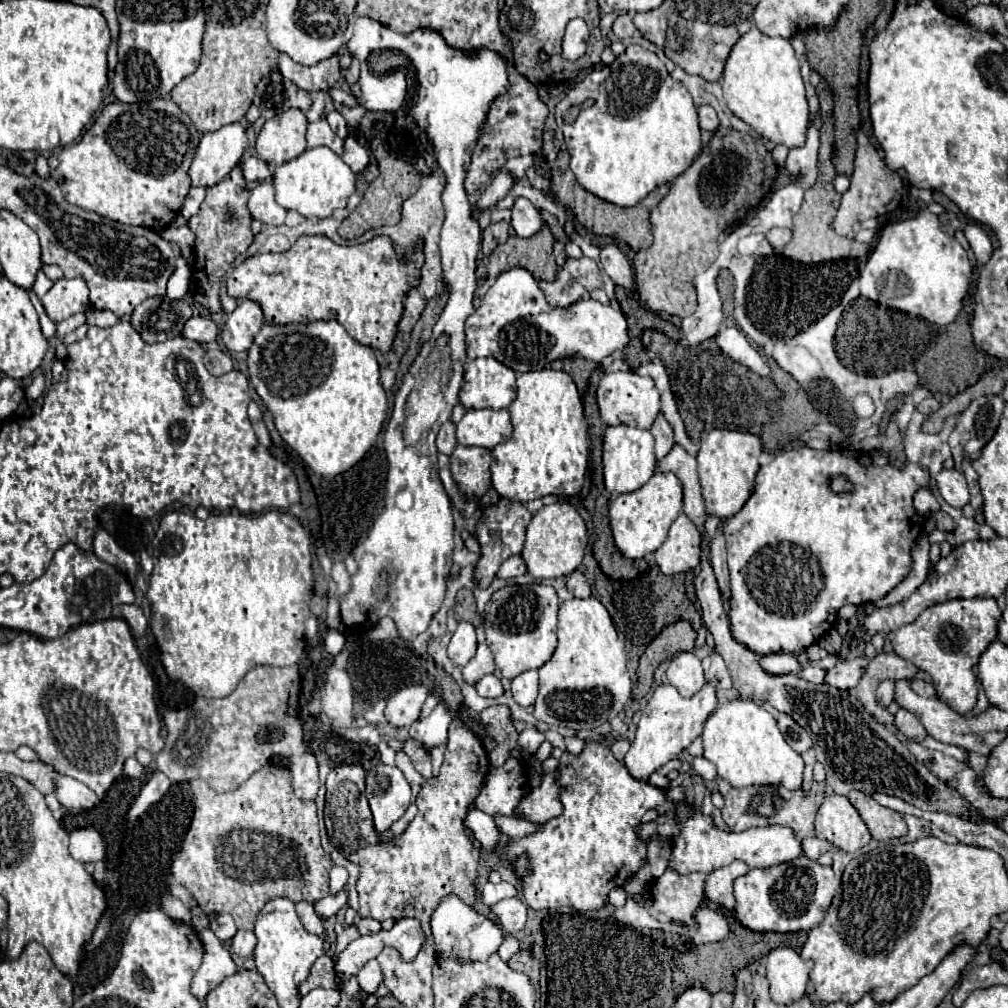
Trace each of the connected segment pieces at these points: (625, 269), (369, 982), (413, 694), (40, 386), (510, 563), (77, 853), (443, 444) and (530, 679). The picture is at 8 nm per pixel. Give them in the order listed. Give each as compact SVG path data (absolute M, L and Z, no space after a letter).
M614 244L604 246L600 252L600 262L604 266L604 272L614 280L614 284L620 284L624 288L634 286L630 262L626 260L626 256L620 252L618 246L614 246Z
M370 960L370 962L358 972L356 978L358 978L358 984L360 984L360 988L362 988L364 992L368 992L368 994L376 992L378 986L384 982L384 974L382 974L382 970L380 970L378 960Z
M412 684L398 690L394 696L388 698L388 706L386 706L388 722L392 726L404 726L404 728L416 722L428 694L430 690L424 684Z
M43 374L34 378L31 385L26 389L25 397L29 400L36 401L43 395L45 389L45 377Z
M510 556L498 570L498 578L502 580L508 580L508 578L516 578L516 576L522 576L526 572L526 564L522 562L520 556Z
M78 828L70 832L70 854L80 862L98 862L104 858L106 846L94 828Z
M446 420L446 422L440 426L440 432L438 432L438 436L436 436L436 448L438 448L440 454L450 456L452 450L456 448L456 434L454 434L454 430L456 430L456 426L454 426L450 420Z
M526 670L512 680L512 696L520 706L532 706L538 696L538 670Z

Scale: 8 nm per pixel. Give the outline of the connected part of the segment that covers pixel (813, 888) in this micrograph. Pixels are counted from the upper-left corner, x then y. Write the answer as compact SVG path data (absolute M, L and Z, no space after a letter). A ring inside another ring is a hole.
M804 856L772 868L752 868L734 880L734 896L738 902L736 918L756 932L812 930L824 920L838 888L840 878L836 878L830 866L820 866Z

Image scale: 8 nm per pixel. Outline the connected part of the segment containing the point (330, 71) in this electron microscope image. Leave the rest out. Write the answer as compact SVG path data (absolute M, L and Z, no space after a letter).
M288 54L278 56L278 70L284 78L292 80L298 88L308 92L332 90L340 80L340 64L338 56L330 56L314 66L302 66L294 62Z

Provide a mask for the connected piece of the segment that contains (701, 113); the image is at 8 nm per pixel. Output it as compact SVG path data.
M698 106L698 118L702 130L716 130L718 128L718 116L712 106Z

